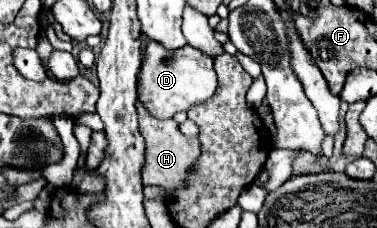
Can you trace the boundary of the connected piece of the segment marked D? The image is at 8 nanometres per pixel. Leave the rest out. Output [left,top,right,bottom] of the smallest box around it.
[138,41,216,119]

